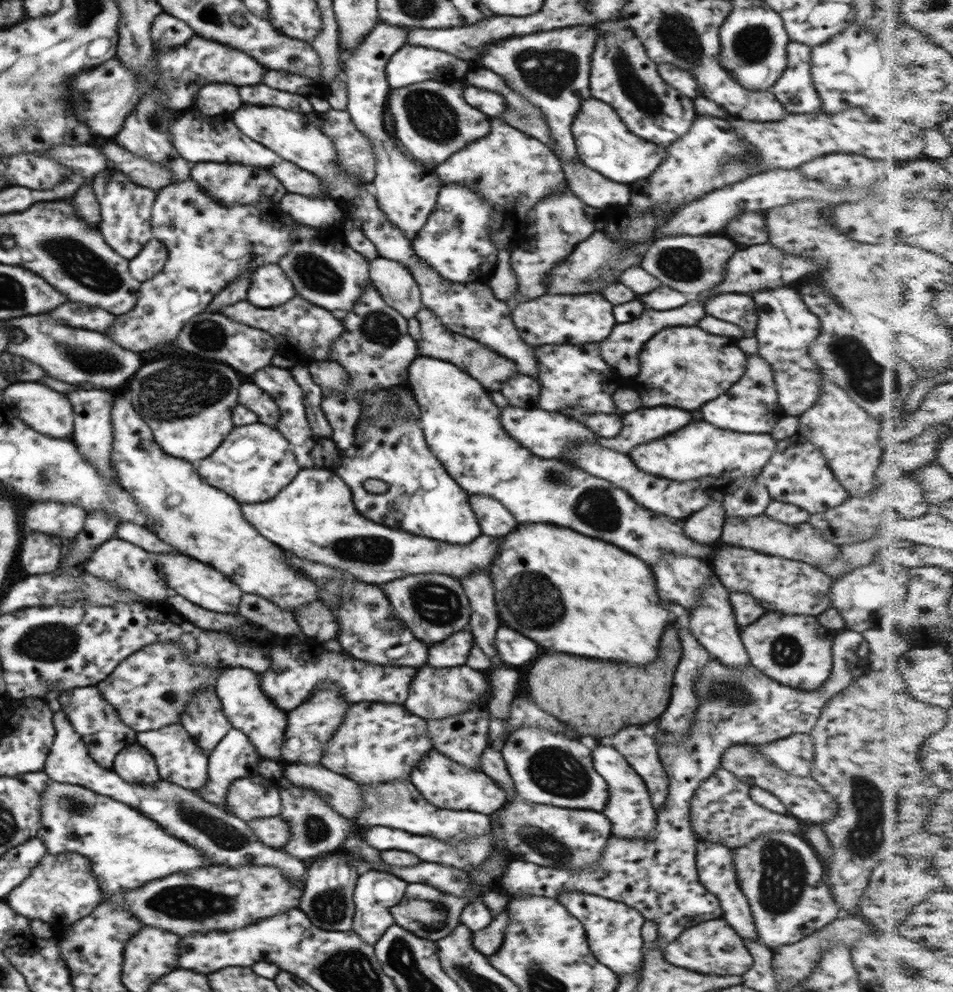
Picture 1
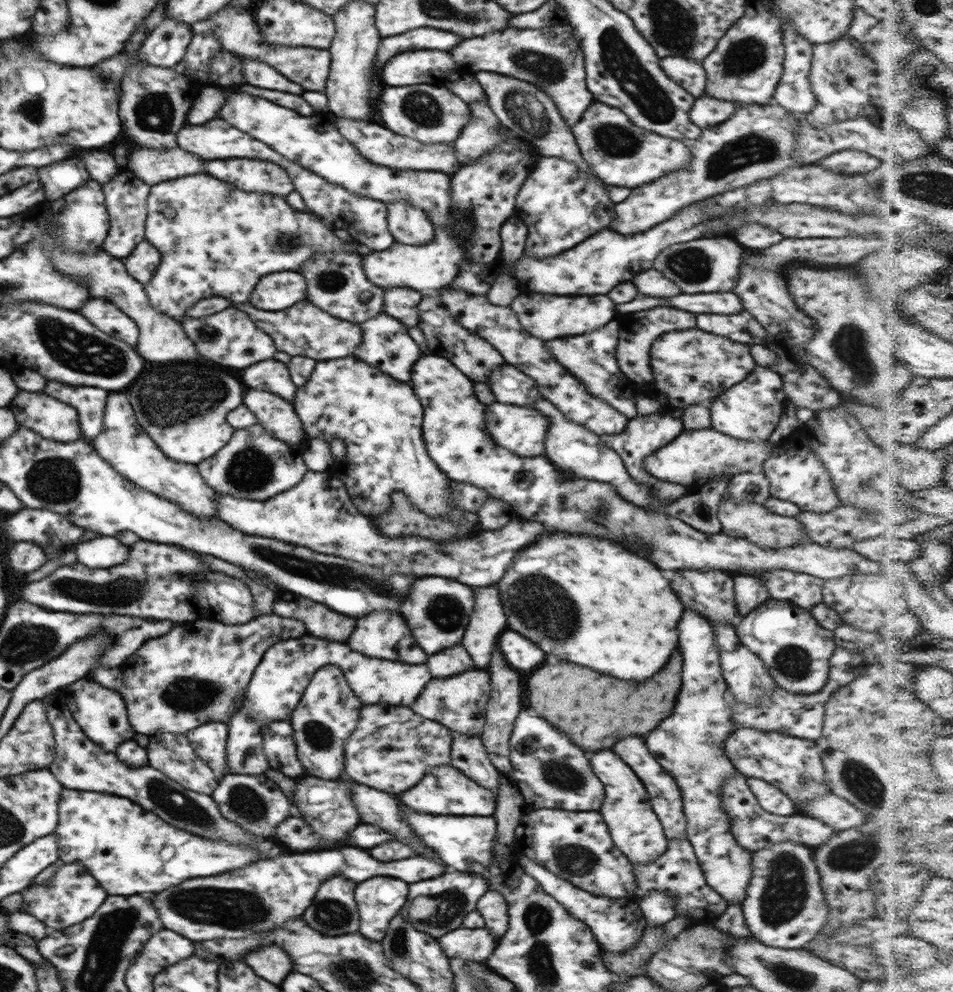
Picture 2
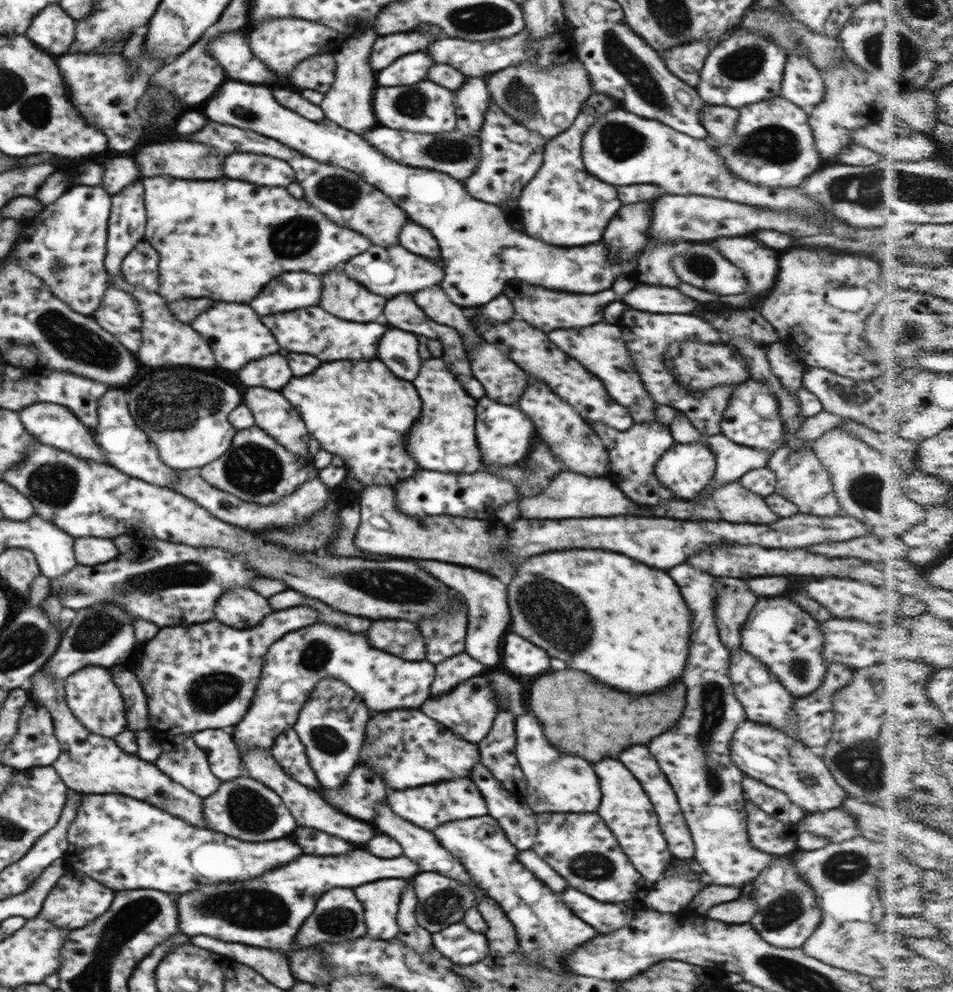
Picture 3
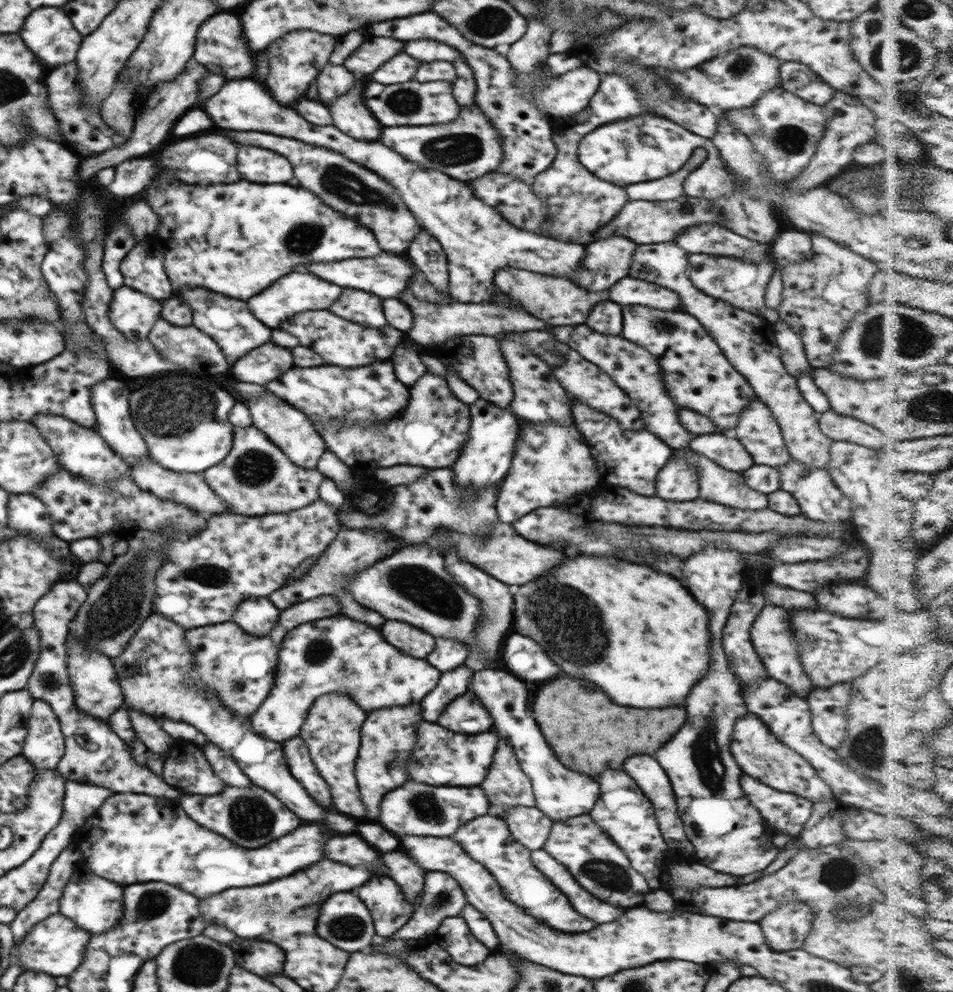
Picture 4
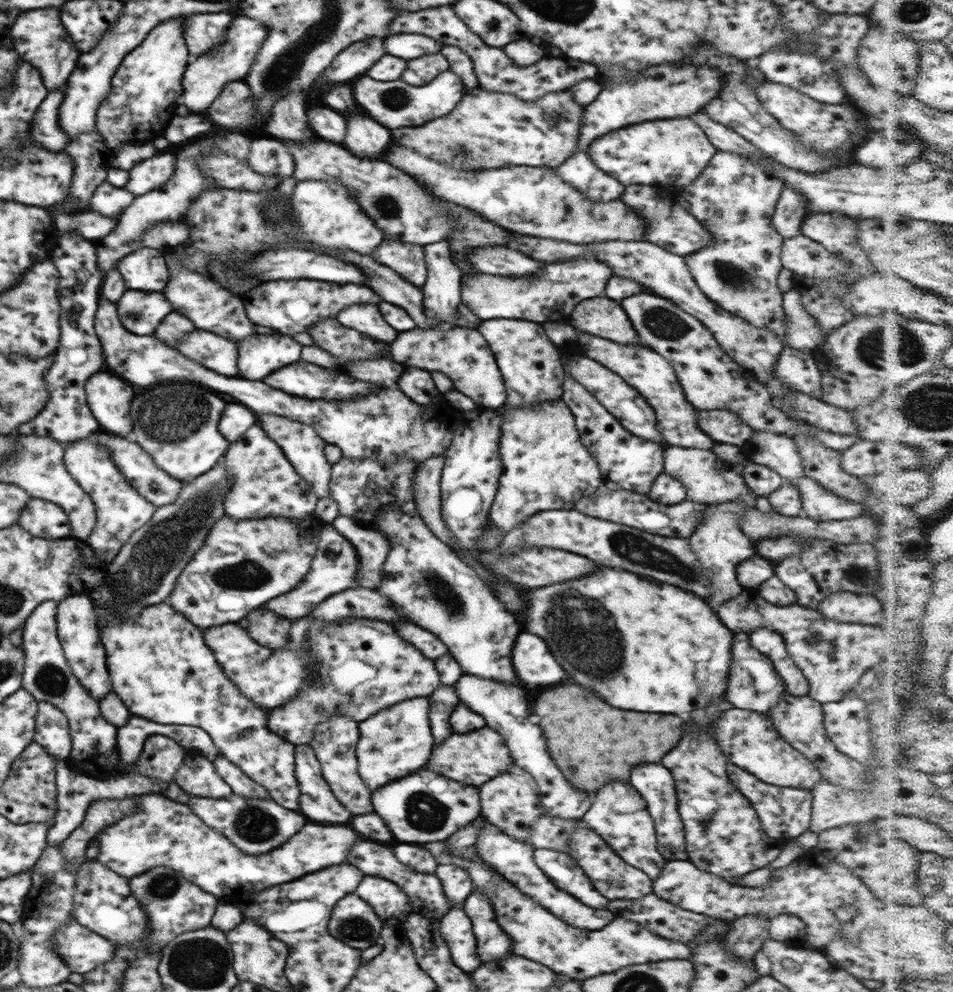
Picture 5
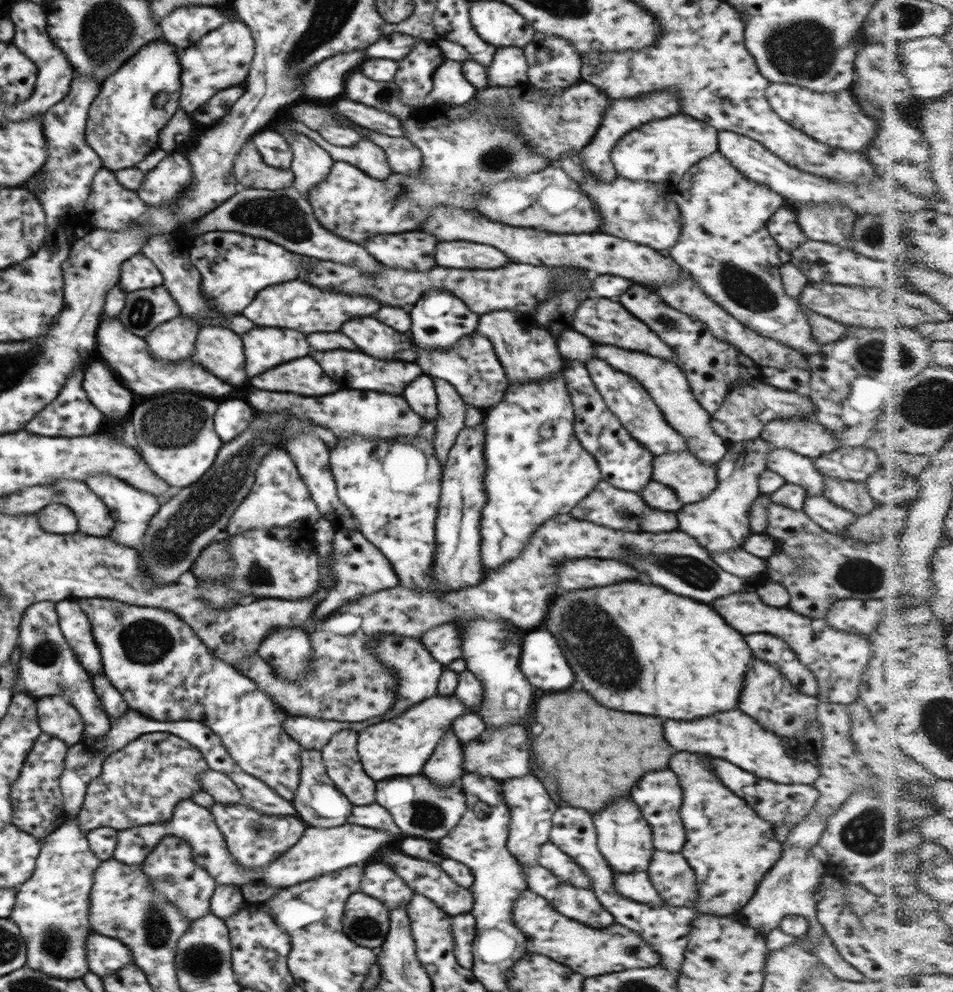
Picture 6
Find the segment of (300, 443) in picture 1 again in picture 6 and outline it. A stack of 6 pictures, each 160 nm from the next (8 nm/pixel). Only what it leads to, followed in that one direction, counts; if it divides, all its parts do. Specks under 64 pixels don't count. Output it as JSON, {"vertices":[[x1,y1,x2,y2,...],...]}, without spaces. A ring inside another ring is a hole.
{"vertices":[[254,328,242,336,242,342,246,354,246,374,250,378,310,352,306,336,296,330]]}

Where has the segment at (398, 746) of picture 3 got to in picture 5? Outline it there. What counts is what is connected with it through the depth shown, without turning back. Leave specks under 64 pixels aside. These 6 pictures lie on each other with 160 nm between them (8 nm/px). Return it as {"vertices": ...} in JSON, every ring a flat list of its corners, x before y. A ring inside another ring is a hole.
{"vertices":[[485,725,466,734,452,733,441,745,433,745,426,766,428,770,452,778,464,784,479,787,514,764,512,755,503,738,494,729]]}

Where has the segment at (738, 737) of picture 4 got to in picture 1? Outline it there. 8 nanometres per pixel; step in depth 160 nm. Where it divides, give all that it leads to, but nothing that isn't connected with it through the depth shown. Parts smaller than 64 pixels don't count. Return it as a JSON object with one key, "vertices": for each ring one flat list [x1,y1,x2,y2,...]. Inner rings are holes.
{"vertices":[[794,733,768,744,760,744,757,749,784,772,797,777,810,777,812,774,814,743,809,734]]}

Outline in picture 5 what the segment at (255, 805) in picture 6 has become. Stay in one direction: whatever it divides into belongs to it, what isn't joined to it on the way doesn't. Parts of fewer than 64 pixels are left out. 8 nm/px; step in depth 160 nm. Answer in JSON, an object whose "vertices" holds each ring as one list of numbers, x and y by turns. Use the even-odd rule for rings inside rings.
{"vertices":[[216,755,213,760,216,772,231,786,234,794,248,798,270,799,269,792,249,776,246,776,225,756]]}

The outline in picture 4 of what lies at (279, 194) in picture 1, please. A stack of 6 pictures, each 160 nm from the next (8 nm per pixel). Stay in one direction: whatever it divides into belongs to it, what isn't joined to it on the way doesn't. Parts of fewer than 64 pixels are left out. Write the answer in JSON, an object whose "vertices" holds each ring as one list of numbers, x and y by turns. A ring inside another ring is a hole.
{"vertices":[[240,146,238,148,238,170,244,180,260,184,284,184,295,178,290,162,270,150,258,146]]}

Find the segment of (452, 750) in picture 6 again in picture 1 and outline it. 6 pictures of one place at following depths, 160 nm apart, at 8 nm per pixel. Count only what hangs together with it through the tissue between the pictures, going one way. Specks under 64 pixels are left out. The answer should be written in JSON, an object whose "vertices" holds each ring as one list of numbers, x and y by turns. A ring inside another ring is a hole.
{"vertices":[[462,630,458,634,451,634,444,642,438,642,434,648,430,648,430,656,428,656,428,664,434,668,440,666,458,666,465,664,473,647,475,640,472,640,472,634]]}

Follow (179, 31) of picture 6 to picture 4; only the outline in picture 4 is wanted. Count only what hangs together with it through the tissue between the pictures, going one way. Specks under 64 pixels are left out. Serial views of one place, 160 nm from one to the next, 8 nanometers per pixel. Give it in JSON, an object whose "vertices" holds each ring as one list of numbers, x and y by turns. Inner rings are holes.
{"vertices":[[218,12,212,15,200,25,193,57,208,68,209,72,219,78,224,76,224,80,250,78,255,73,257,64,255,54,252,54,242,36,242,29,238,12]]}

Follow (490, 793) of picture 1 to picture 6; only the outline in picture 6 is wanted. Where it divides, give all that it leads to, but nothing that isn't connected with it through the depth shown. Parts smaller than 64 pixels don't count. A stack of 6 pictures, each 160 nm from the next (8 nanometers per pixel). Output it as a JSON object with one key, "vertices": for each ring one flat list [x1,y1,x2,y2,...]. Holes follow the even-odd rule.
{"vertices":[[422,774,387,778,377,781,375,787,375,802,388,810,396,826,410,837,439,841,458,824,467,809,461,781,453,782,449,787,441,787,432,784,431,780]]}

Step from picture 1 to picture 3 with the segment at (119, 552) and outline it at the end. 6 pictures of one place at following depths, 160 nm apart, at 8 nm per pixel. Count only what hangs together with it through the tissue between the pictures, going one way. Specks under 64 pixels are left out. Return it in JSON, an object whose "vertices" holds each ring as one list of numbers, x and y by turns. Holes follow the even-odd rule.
{"vertices":[[84,537,75,538,73,551,77,564,96,566,111,561,119,555,113,539]]}

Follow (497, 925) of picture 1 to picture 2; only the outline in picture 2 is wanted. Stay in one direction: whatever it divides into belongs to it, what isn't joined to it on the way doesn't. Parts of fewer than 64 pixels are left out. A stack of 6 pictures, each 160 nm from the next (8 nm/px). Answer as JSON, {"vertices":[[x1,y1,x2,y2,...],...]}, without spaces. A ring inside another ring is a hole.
{"vertices":[[465,927,449,931,438,939,446,956,452,959,468,959,482,963,491,956,497,940,484,928,468,929]]}

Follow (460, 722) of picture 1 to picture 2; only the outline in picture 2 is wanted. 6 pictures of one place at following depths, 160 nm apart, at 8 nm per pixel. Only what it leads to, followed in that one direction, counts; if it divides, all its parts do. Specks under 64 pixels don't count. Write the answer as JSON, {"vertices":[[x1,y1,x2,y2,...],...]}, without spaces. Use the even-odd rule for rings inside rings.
{"vertices":[[454,732,451,742,451,765,497,796,500,773,488,755,480,734,465,735]]}

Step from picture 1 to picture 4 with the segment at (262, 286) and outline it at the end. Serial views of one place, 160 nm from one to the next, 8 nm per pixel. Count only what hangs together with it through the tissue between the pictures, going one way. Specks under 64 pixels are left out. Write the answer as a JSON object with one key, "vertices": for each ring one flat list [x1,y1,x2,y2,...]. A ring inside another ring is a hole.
{"vertices":[[300,269,292,271,292,274,286,274,284,278,276,280,272,286,268,286,268,290,256,294,252,300,248,300,250,312,262,320,266,326,270,328,278,328,282,322,286,322,290,316,298,314,298,312,306,312,306,310,326,310,336,298,342,294,342,288,326,282,314,274,304,274]]}

